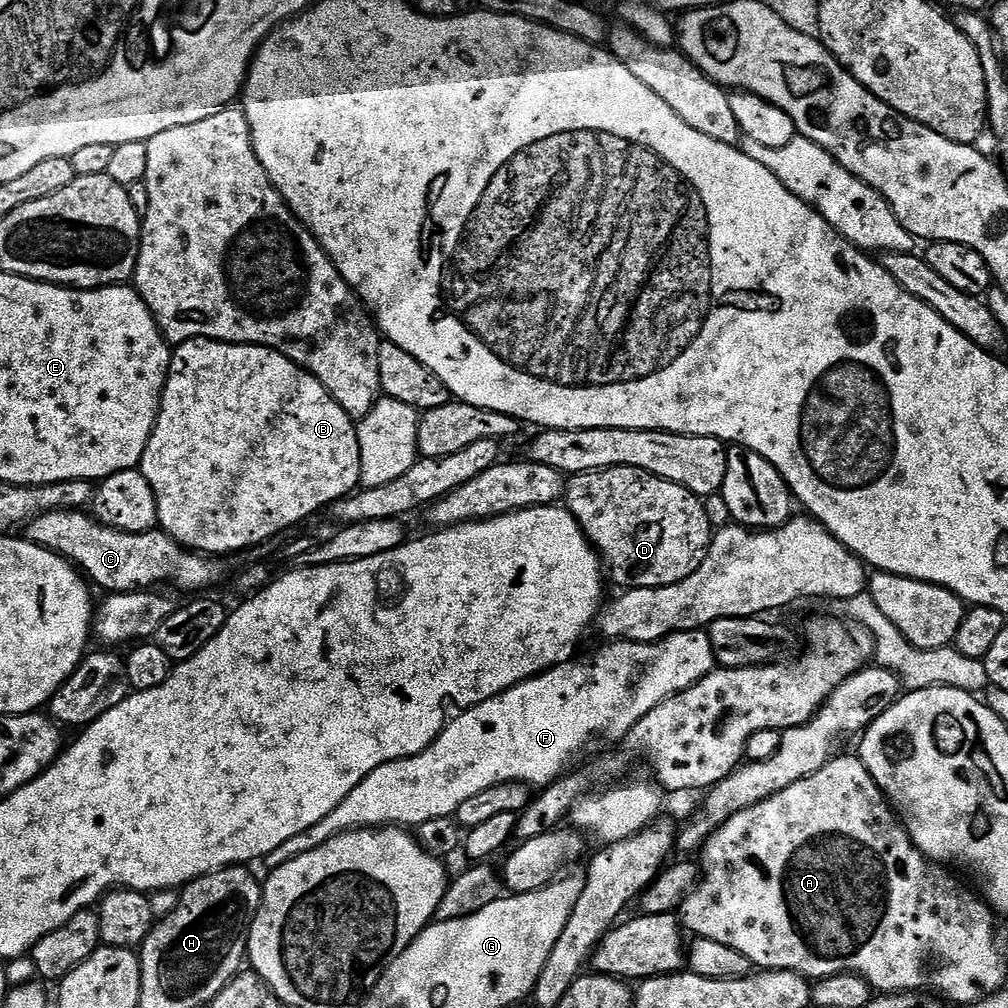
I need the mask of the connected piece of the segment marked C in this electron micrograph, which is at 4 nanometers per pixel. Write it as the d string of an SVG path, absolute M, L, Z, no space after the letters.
M84 510L44 512L28 521L26 531L27 539L72 561L95 587L97 584L105 588L108 594L139 592L160 586L156 584L173 584L184 592L200 594L205 591L203 588L214 587L224 572L219 559L186 550L163 530L123 532L106 526Z

